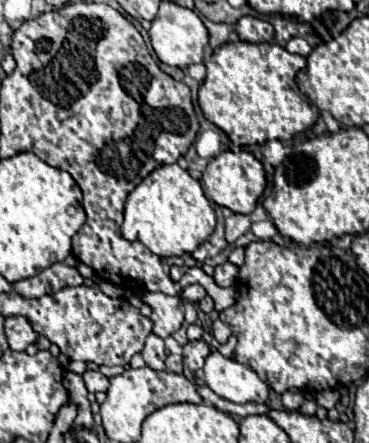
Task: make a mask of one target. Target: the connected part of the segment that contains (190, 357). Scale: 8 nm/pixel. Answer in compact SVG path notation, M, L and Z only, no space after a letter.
M200 339L200 341L188 341L184 347L184 363L190 371L196 371L196 369L202 369L204 365L204 359L208 357L210 353L210 347Z

